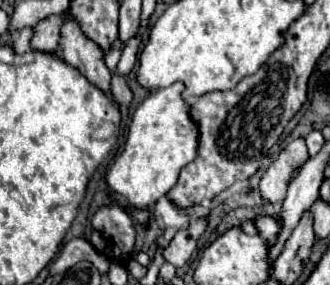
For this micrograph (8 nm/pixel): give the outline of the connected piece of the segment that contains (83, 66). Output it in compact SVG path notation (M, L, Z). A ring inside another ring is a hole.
M67 20L63 24L59 48L61 48L61 56L67 64L77 68L101 92L109 92L111 72L103 64L103 52L89 38L83 36L77 22Z

